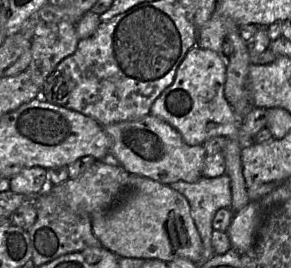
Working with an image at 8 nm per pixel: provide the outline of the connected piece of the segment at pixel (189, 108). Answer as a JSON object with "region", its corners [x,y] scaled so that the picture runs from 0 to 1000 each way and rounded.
{"region":[[[684,172],[656,179],[615,243],[595,310],[529,377],[515,429],[601,478],[653,545],[694,541],[708,522],[766,507],[814,526],[832,549],[869,537],[828,481],[832,440],[811,425],[770,354],[777,231],[770,209]]]}

